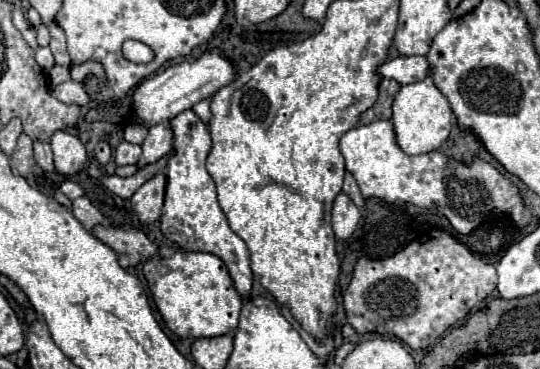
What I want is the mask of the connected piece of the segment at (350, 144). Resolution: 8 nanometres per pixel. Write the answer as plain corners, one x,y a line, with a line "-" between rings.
374,120
370,124
348,130
340,138
340,152
344,156
346,170
356,178
364,198
374,196
392,204
406,202
420,208
436,208
460,234
474,230
490,212
508,212
514,224
522,222
524,202
518,196
518,190
492,164
486,164
482,160
476,160
472,166
460,164
458,180
458,162
436,150
420,156
404,154
396,144
390,120

